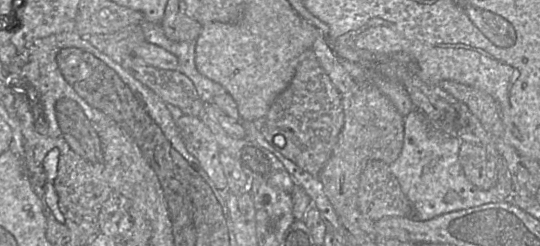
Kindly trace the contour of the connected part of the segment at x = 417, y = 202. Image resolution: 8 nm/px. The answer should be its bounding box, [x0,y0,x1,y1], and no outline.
[390,110,514,221]

